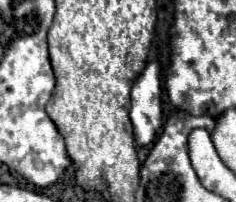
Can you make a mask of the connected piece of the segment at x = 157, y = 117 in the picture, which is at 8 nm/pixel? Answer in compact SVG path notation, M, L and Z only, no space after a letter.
M150 60L146 70L132 86L130 120L134 126L134 138L138 146L154 142L156 132L162 128L162 102L160 102L160 62Z

